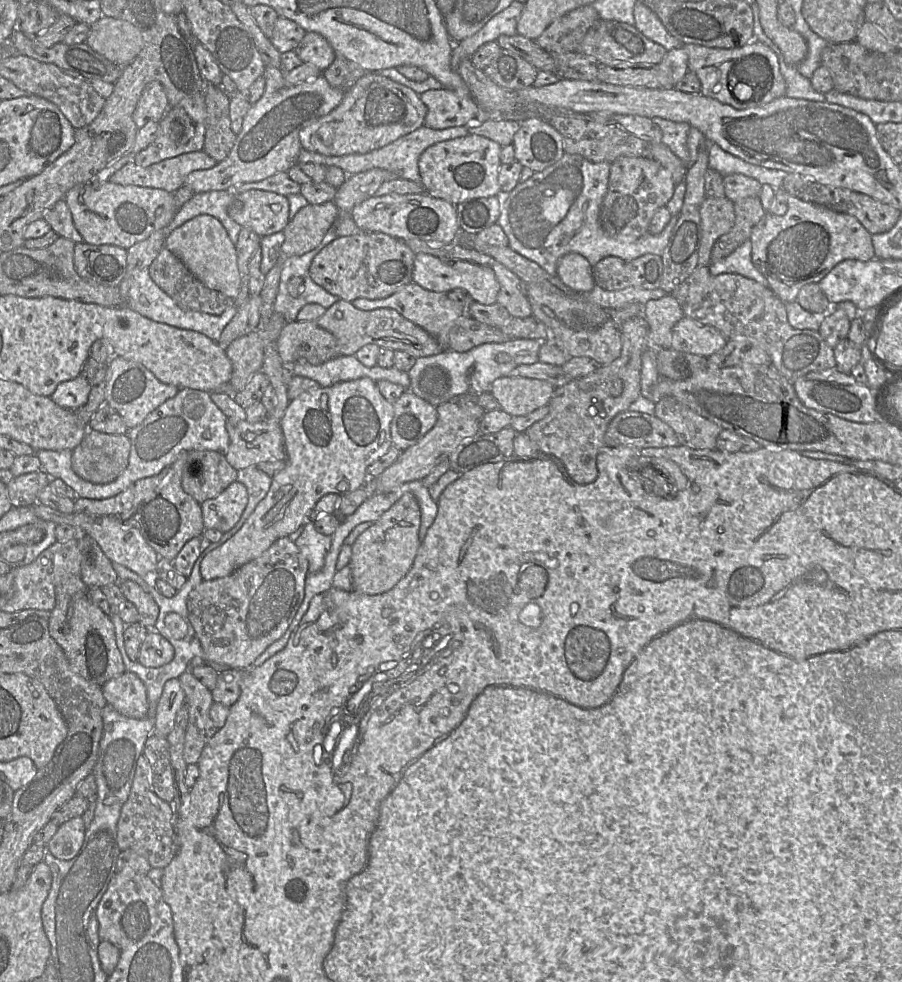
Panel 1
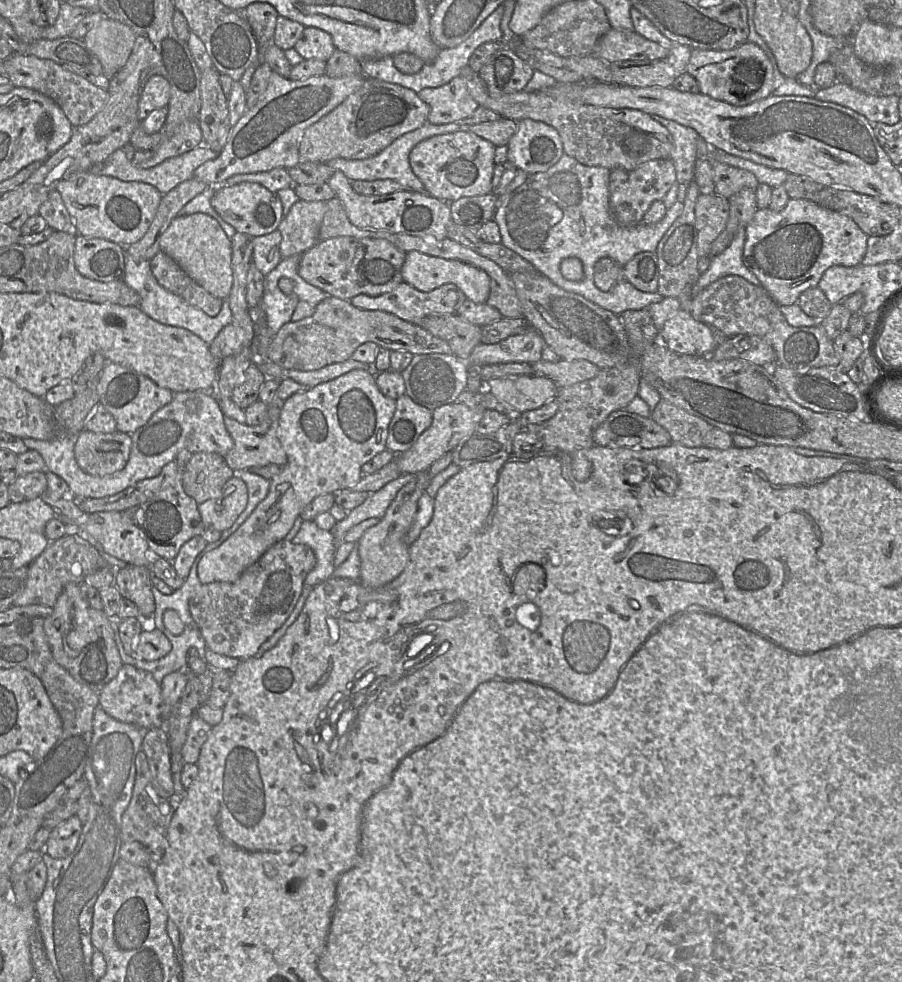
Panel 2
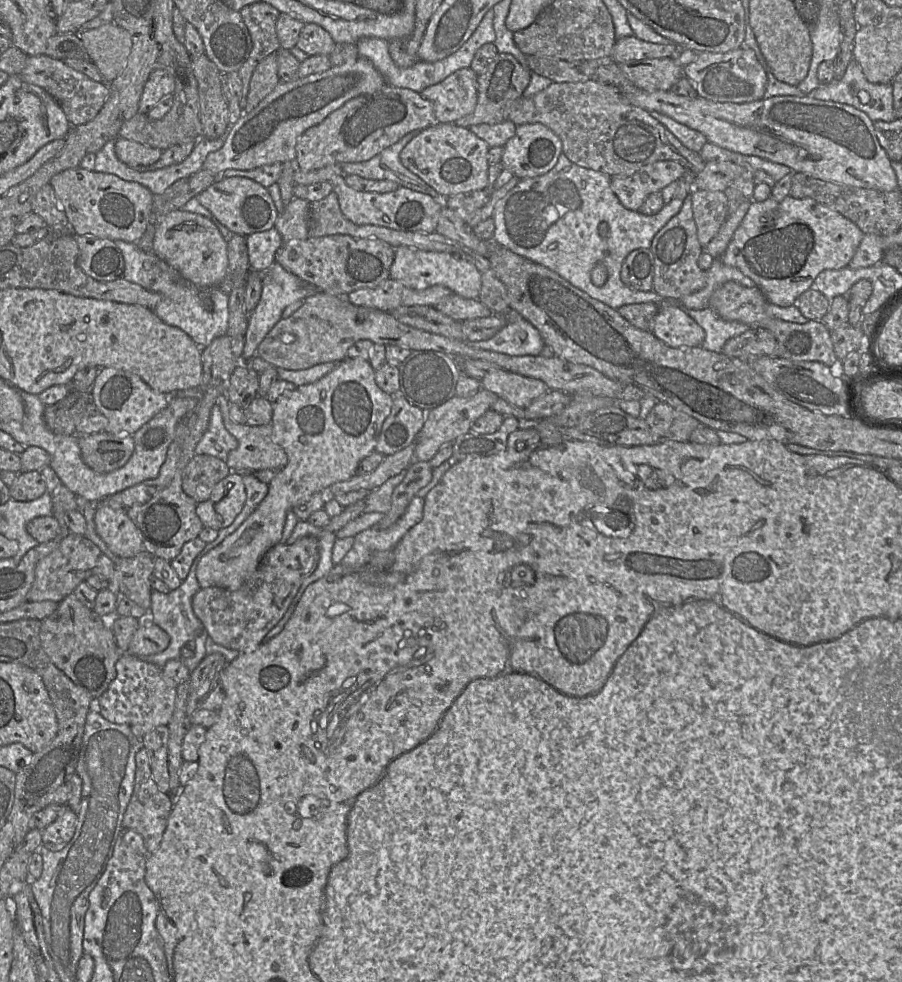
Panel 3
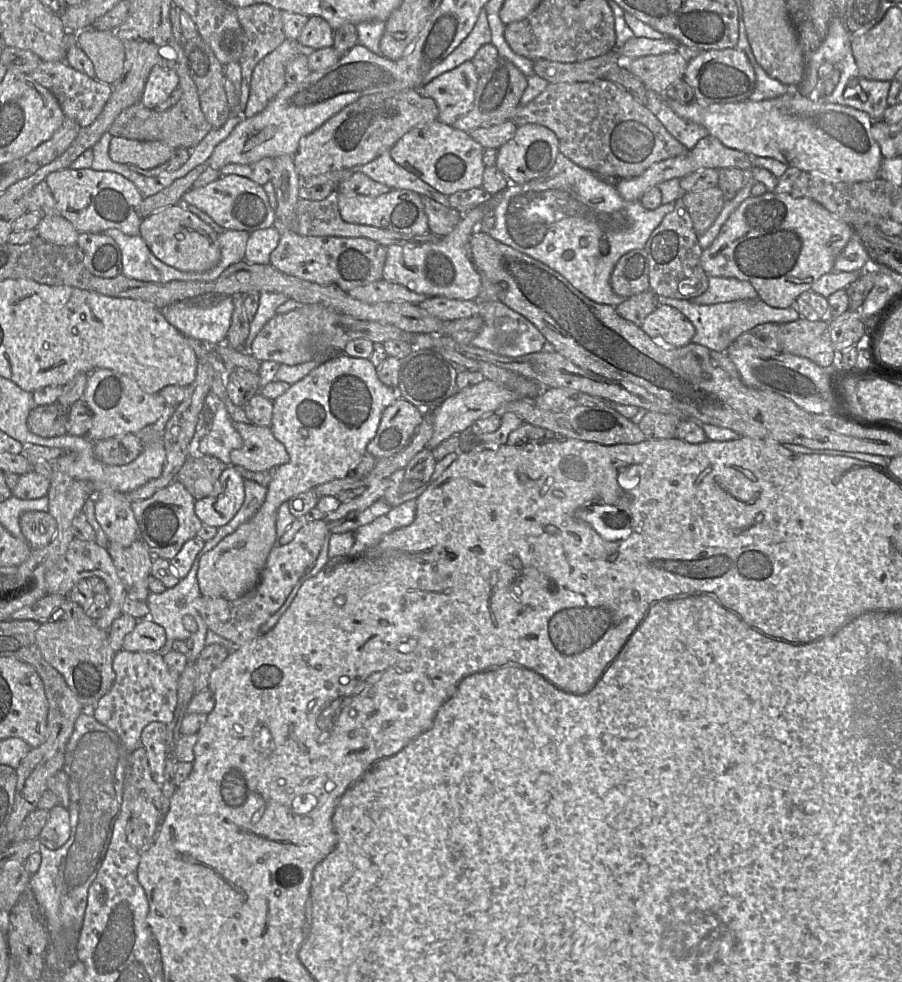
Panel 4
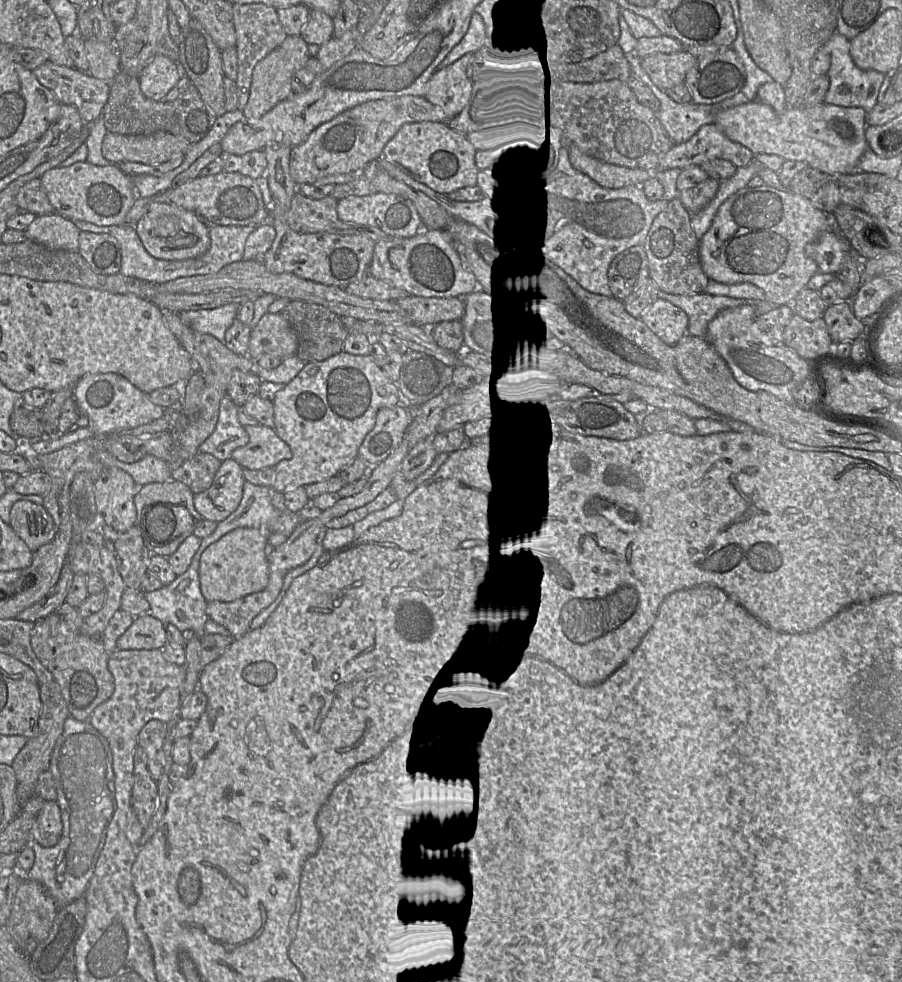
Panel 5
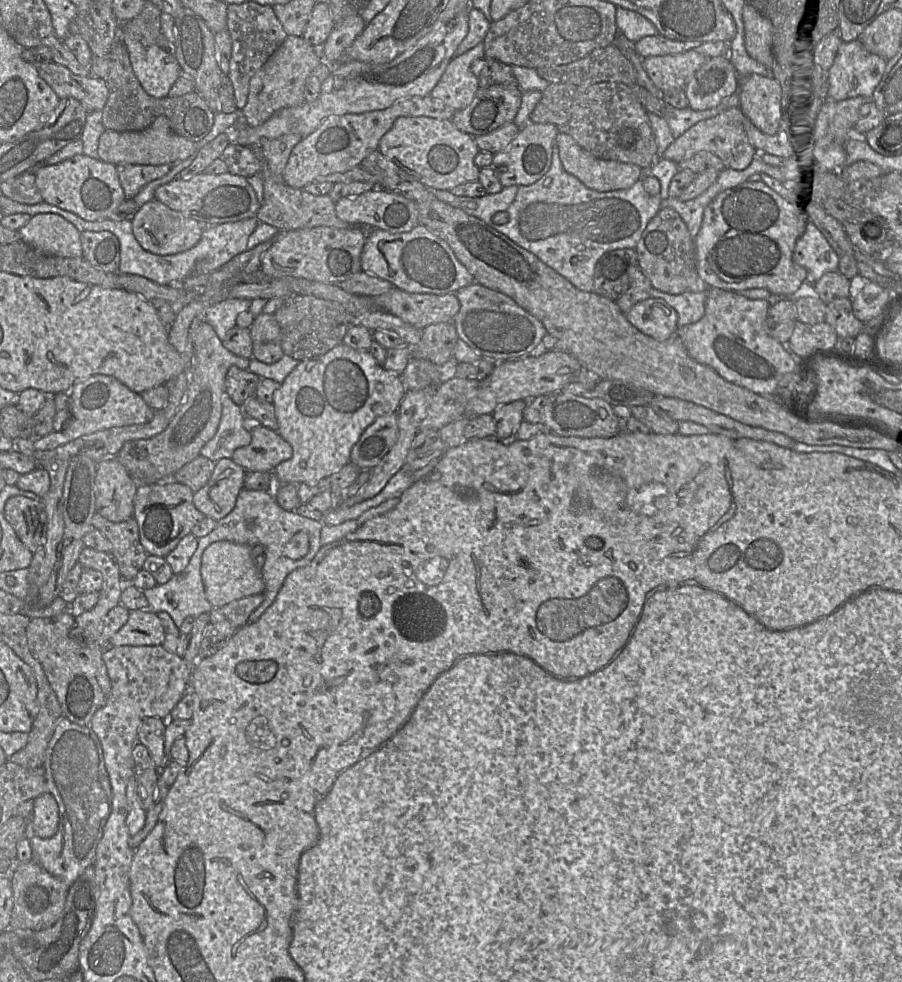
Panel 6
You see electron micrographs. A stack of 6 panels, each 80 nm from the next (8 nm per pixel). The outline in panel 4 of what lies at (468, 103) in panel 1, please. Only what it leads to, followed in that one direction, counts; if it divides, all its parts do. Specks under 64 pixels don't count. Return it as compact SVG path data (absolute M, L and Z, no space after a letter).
M472 60L444 72L420 88L438 106L438 120L452 125L472 107L479 75Z

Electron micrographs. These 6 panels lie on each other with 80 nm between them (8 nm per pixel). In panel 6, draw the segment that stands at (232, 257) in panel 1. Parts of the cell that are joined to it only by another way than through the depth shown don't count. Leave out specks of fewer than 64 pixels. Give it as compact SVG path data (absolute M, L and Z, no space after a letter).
M154 198L144 203L131 221L136 240L144 250L156 255L177 254L192 248L201 239L204 229L197 220L169 208Z

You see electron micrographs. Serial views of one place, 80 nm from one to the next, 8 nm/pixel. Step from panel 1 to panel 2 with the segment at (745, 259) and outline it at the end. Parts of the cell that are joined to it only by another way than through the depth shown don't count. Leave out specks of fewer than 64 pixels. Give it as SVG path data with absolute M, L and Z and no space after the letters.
M742 227L738 230L730 245L722 253L711 258L708 269L701 273L698 281L692 287L685 288L684 291L688 291L688 296L696 296L709 284L728 275L740 276L751 284L760 286L761 283L758 278L743 262L745 239L745 227Z

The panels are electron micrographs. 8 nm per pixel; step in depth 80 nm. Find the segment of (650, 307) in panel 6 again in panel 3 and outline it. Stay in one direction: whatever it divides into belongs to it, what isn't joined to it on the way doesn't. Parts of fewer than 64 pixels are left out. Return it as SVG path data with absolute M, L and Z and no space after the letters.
M662 301L654 319L652 333L658 339L673 348L689 348L701 346L705 339L704 329L691 318L684 308L675 305L674 301Z

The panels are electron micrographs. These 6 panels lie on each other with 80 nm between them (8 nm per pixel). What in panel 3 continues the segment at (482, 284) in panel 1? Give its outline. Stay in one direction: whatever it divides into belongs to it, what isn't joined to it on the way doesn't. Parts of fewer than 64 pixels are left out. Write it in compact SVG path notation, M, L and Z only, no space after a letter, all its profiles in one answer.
M407 246L394 248L395 256L389 277L414 290L441 285L454 294L467 299L477 299L481 290L481 274L476 266L464 257L447 252L424 251Z

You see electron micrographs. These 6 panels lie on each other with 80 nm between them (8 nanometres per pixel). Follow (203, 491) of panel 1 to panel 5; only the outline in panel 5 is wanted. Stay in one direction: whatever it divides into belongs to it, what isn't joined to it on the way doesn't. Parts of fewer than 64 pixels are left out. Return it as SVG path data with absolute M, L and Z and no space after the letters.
M197 453L181 466L172 466L171 479L185 484L196 495L212 485L221 463L211 454Z

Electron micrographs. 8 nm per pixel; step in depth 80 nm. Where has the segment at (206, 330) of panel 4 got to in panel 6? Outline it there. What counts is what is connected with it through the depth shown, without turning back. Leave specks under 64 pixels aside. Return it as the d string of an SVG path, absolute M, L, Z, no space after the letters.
M226 298L213 304L205 312L205 321L210 324L219 339L223 341L227 333L236 326L237 316L250 309L252 300Z

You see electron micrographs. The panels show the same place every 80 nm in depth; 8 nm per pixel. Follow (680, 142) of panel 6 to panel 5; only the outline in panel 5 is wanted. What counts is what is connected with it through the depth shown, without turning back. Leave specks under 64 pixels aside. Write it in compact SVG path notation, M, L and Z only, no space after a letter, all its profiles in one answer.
M710 123L701 126L689 140L674 143L660 158L656 170L682 170L713 158L728 160L736 168L741 168L754 160L754 154L742 144L730 140L715 123Z

